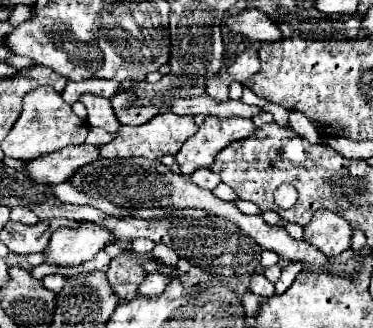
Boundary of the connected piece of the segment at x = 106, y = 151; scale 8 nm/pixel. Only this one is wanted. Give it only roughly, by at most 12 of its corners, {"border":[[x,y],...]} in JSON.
{"border":[[161,113],[121,125],[103,159],[177,155],[195,133],[193,117]]}

